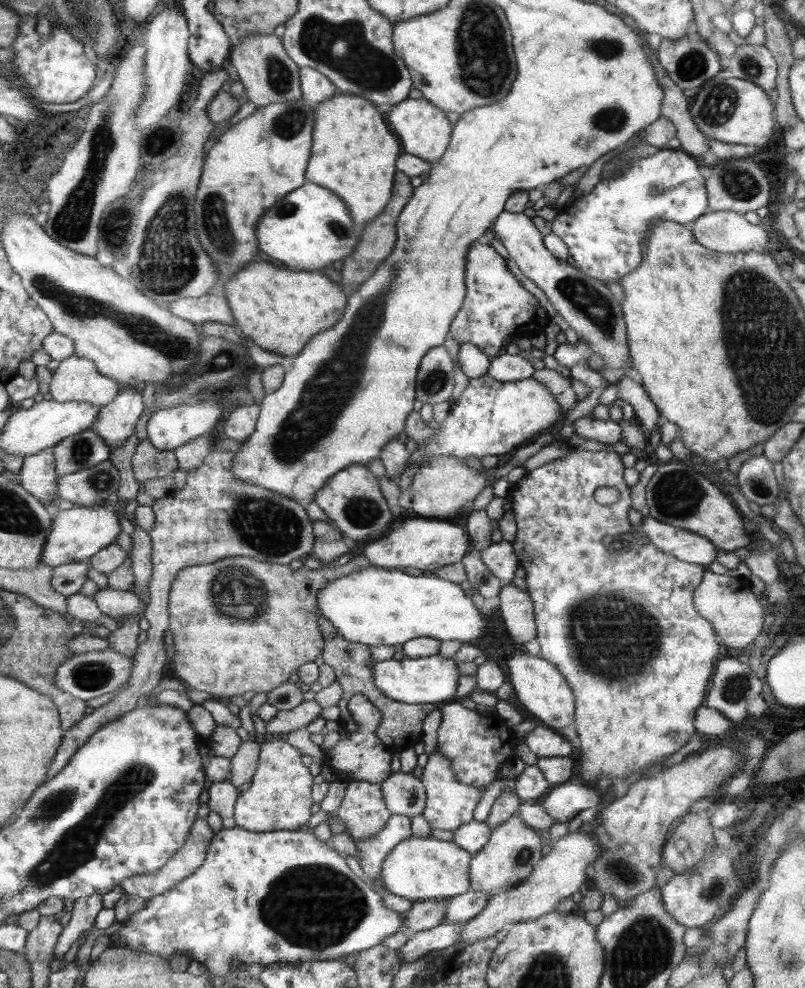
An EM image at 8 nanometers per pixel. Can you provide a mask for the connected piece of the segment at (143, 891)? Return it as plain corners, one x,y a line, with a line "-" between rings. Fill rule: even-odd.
196,818
194,823
192,823
192,829
190,829
190,833
186,837
184,846
179,848
177,853
160,870
150,874
133,874
133,876
125,878
120,886
124,889
125,893
140,896
140,898
144,898
147,901
153,896
165,894
169,890
172,890
179,882
182,882
187,876
193,875
194,871
202,866
214,834
206,819

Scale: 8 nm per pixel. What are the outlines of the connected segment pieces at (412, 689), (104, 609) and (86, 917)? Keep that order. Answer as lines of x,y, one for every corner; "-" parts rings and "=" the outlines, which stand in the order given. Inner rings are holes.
432,655
422,658
405,657
402,660
390,659
377,662
373,666
374,685
384,696
406,705
438,705
453,702
459,684
457,661
454,658
445,658
=
112,587
98,589
92,595
100,612
111,618
124,618
130,615
142,616
146,604
130,590
114,590
=
91,894
78,898
74,903
72,916
68,925
62,929
58,937
53,958
62,960
70,946
95,924
97,914
103,909
102,894

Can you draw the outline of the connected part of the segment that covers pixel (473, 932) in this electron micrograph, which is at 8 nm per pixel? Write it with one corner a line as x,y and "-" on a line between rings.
591,832
568,833
552,843
550,853
536,863
524,881
510,890
491,896
484,910
463,926
459,934
460,946
466,947
479,940
490,938
513,923
536,920
552,912
562,898
568,898
580,890
582,884
586,884
588,879
586,867
598,858
600,849

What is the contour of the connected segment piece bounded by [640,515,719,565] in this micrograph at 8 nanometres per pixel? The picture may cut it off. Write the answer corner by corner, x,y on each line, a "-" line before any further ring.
650,515
643,517
640,530
656,548
684,562
709,565
719,551
707,538
660,522

